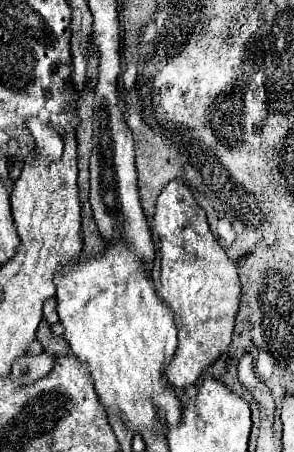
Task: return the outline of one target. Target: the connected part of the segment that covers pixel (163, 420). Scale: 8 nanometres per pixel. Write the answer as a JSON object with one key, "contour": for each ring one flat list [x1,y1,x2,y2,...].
{"contour":[[113,242,113,246,107,246,105,254,103,256,97,256,97,258,89,258,87,262,75,262,73,266,65,266,59,274,57,274,57,312,59,312,59,324,63,326,65,330,65,340,69,342,75,358,85,366,85,370,89,372,89,378,93,382,93,388,97,392,97,398,99,402,103,404,103,410,107,412,107,416,111,414,119,414,121,420,125,420,129,424,129,428,135,432,135,434,143,434,143,432,155,432,155,434,167,434,169,428,177,426,181,422,181,402,179,398,175,396,175,390,173,386,169,384,167,380,167,364,171,362,173,358,173,352,177,348,177,328,175,328,175,322,173,322,173,312,169,310,169,306,165,306,157,294,155,294,155,288,153,288,153,280,147,276,145,270,141,270,141,262,137,262,137,258,133,258,133,252,131,250,125,250,125,246,121,246,121,242]]}

